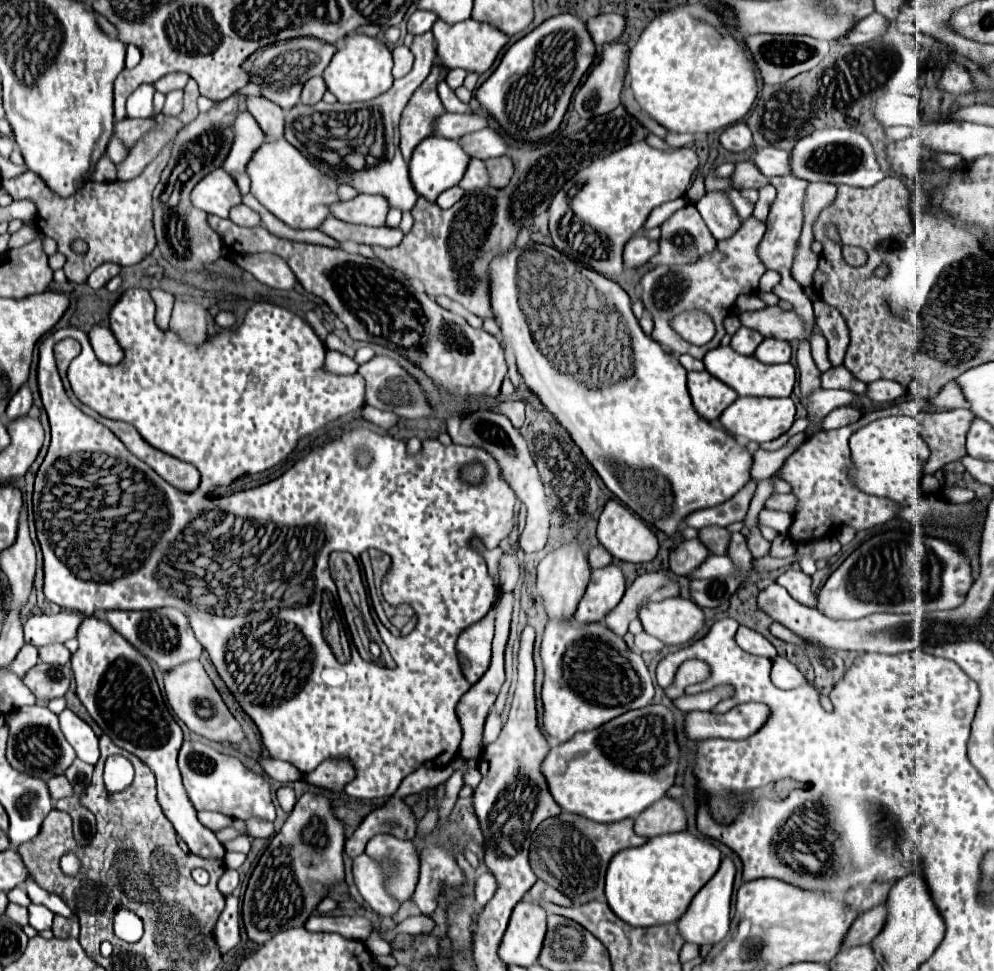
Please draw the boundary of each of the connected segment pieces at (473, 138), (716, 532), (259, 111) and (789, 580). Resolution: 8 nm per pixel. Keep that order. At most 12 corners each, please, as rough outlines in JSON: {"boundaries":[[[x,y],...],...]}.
{"boundaries":[[[493,130],[459,138],[463,150],[479,160],[507,154],[505,138]],[[701,528],[699,540],[711,554],[727,554],[731,532]],[[247,96],[247,110],[267,134],[283,136],[283,110],[263,96]],[[785,570],[777,578],[797,602],[817,608],[811,576]]]}

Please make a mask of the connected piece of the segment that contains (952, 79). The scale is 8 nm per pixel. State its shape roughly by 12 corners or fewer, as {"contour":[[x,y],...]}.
{"contour":[[947,64],[939,86],[951,94],[973,90],[963,66]]}

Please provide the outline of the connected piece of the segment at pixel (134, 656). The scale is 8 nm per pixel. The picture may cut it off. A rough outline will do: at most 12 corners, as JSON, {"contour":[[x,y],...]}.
{"contour":[[89,616],[71,656],[91,718],[157,778],[191,854],[223,860],[177,768],[183,742],[151,664]]}

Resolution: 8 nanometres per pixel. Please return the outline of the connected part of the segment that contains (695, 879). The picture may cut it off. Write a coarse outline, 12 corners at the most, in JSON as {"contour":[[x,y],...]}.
{"contour":[[689,832],[615,854],[611,910],[631,926],[677,922],[721,852]]}

